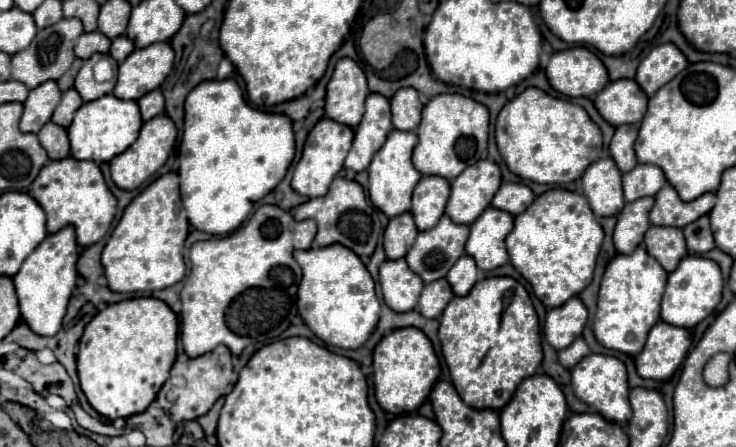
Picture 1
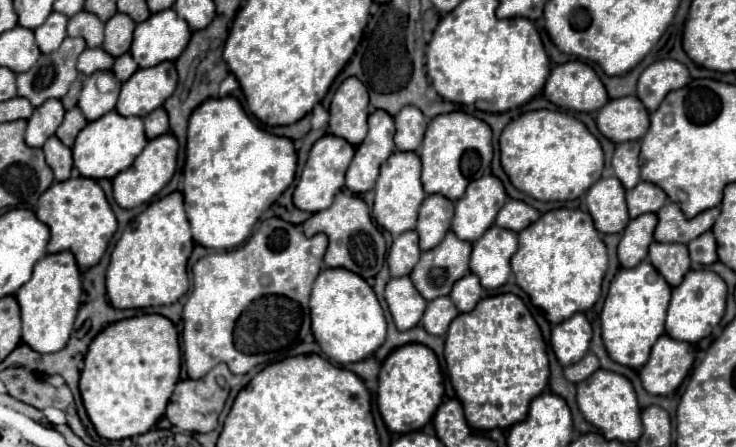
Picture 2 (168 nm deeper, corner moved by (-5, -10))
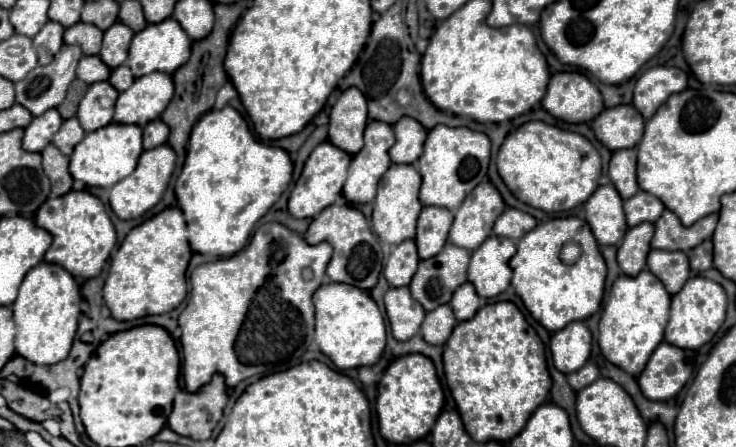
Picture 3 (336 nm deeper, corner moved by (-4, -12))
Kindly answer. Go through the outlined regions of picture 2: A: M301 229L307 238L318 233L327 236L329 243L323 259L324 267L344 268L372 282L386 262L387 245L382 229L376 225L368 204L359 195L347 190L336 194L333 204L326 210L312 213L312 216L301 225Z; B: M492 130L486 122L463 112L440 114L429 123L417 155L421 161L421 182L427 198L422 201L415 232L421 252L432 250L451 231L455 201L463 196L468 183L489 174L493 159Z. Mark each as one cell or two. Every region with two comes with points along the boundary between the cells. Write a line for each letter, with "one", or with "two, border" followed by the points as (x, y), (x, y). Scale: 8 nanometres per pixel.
A: one
B: two, border (427, 195), (439, 193), (454, 203)

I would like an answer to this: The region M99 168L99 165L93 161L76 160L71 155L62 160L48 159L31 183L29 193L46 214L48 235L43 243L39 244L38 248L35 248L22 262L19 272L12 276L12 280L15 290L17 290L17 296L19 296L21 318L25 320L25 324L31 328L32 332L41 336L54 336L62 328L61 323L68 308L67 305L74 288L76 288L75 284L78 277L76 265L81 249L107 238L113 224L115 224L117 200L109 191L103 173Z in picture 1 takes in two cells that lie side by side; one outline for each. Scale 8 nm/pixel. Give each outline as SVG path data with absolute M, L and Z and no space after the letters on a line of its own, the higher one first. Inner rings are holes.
M73 156L62 160L48 159L30 186L32 199L39 203L46 214L48 234L65 226L75 228L81 249L107 238L115 224L117 200L109 191L99 165L93 161L76 160Z
M71 225L65 226L53 234L48 234L43 243L22 262L19 272L12 276L19 296L21 318L32 332L41 336L54 336L62 328L67 305L76 288L76 265L80 251L75 228Z

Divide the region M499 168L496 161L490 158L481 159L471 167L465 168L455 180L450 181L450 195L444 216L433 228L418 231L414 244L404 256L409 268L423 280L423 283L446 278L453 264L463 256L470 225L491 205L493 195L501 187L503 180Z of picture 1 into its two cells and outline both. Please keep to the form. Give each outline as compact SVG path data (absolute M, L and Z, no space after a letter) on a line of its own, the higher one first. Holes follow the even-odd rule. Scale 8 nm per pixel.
M481 159L450 181L450 195L444 214L456 224L468 224L491 205L493 195L501 187L502 174L496 161Z
M444 214L433 228L418 231L414 244L411 245L411 249L404 256L405 261L412 272L415 272L415 275L423 280L423 283L446 278L450 268L464 254L468 233L470 233L470 225L456 224L447 214Z

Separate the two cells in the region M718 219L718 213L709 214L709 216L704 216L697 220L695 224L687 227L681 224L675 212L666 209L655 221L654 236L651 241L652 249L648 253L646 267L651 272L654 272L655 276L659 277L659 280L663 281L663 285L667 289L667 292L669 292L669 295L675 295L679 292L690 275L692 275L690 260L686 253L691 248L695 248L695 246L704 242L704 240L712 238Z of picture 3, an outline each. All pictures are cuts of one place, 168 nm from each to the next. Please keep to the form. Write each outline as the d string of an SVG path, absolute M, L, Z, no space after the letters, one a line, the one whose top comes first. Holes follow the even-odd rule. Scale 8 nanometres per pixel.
M666 209L654 223L652 248L689 252L698 244L712 238L717 226L718 213L709 214L691 226L683 226L675 212Z
M652 248L647 256L646 267L654 272L669 295L675 295L683 288L692 275L690 260L685 252L679 250L659 250Z

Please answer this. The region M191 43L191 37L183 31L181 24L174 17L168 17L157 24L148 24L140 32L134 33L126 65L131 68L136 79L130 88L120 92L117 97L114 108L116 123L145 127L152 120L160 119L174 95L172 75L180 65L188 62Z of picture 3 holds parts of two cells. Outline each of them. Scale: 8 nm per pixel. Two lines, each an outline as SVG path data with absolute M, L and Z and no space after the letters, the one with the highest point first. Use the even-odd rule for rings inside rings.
M174 17L159 21L157 24L148 24L140 32L136 32L128 49L126 65L131 68L136 78L151 74L151 72L166 72L173 75L180 65L185 65L190 56L191 37L183 31L179 21Z
M151 72L135 79L132 86L120 92L114 108L114 121L145 127L160 119L174 95L172 75Z

